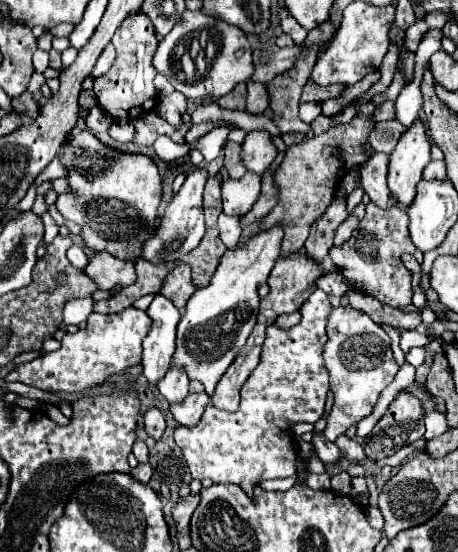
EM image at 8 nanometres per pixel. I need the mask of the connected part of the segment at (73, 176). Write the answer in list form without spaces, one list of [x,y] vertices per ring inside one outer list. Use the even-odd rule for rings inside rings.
[[[89,130],[71,132],[61,144],[59,160],[67,166],[69,192],[59,194],[57,210],[63,218],[81,226],[81,238],[91,252],[107,250],[119,260],[137,262],[145,240],[157,230],[157,208],[163,196],[163,178],[155,160],[147,154],[129,154],[105,146]],[[111,166],[111,182],[95,182],[95,178]]]

